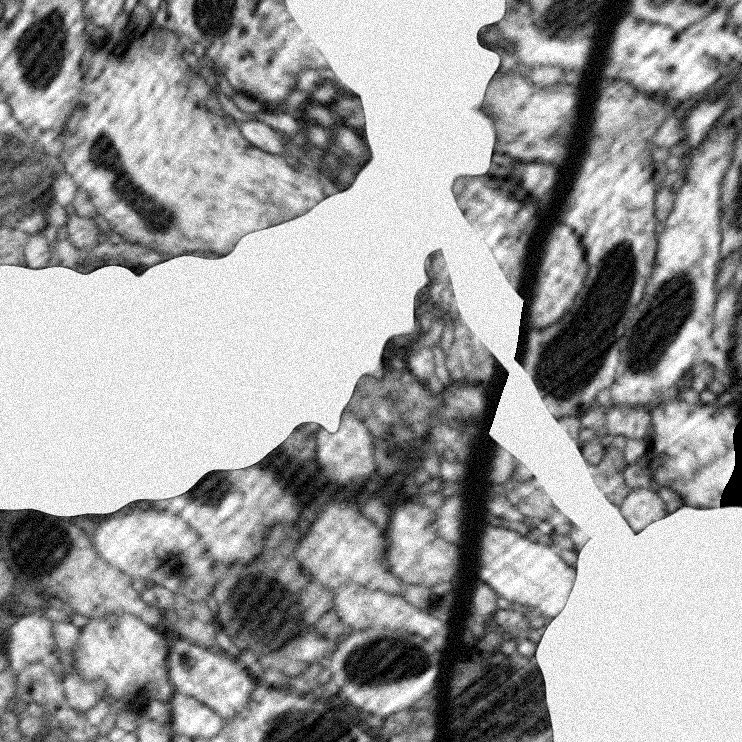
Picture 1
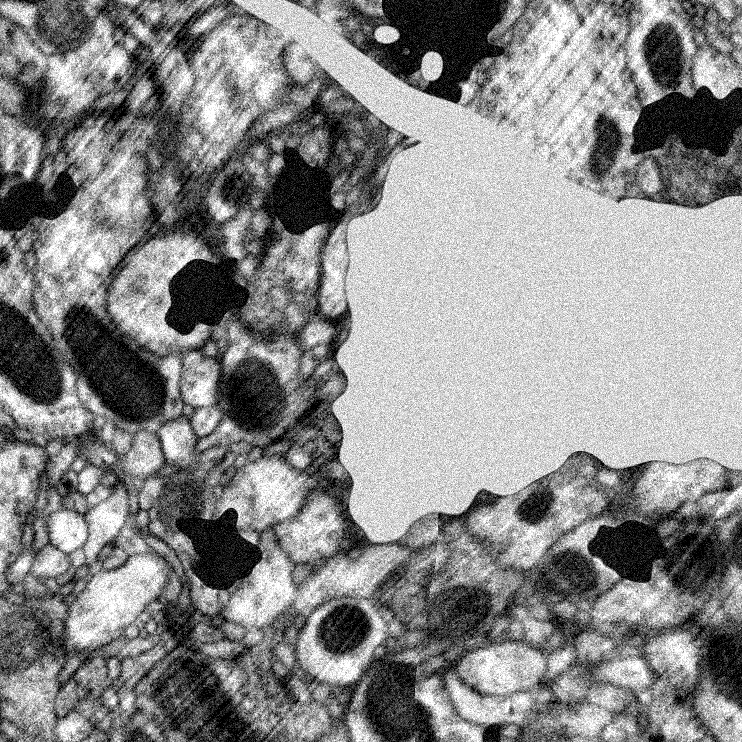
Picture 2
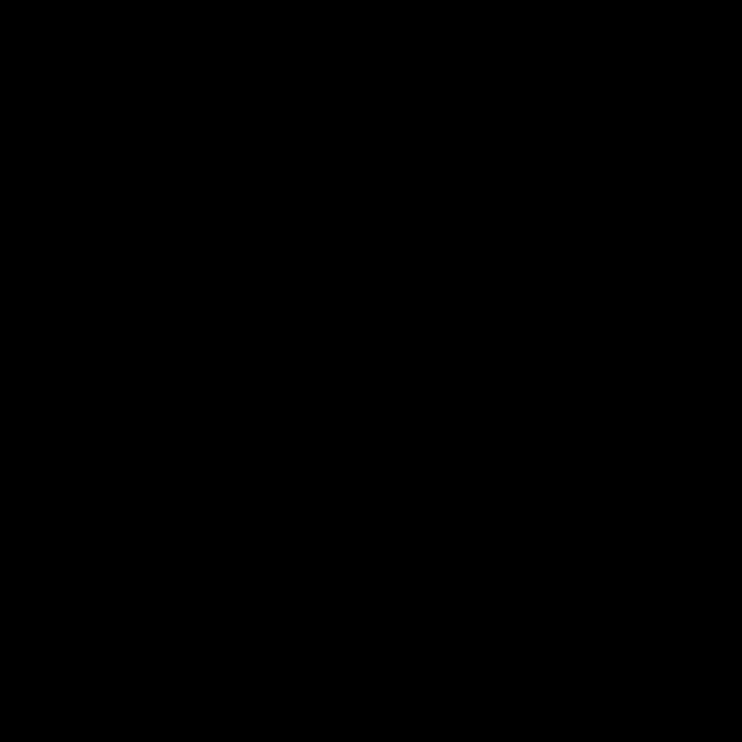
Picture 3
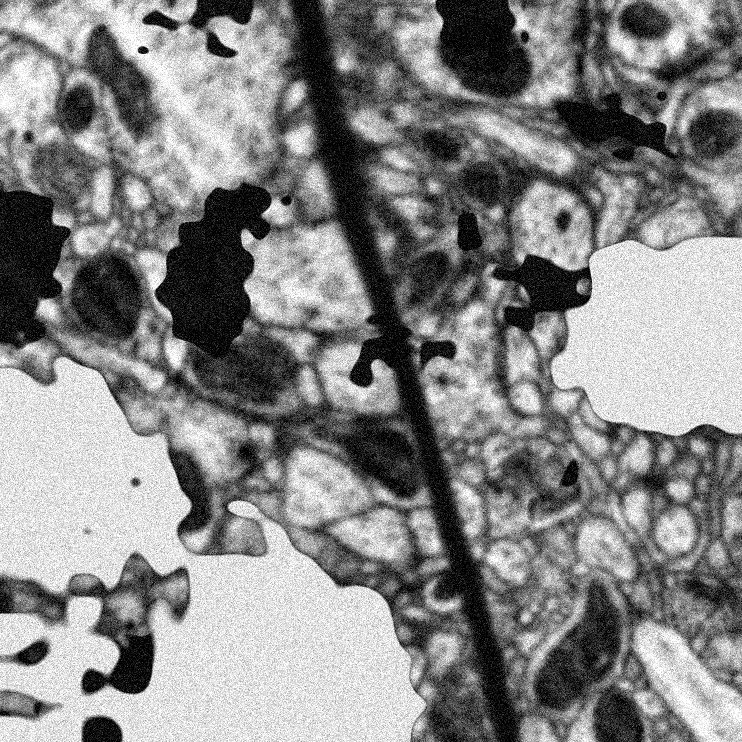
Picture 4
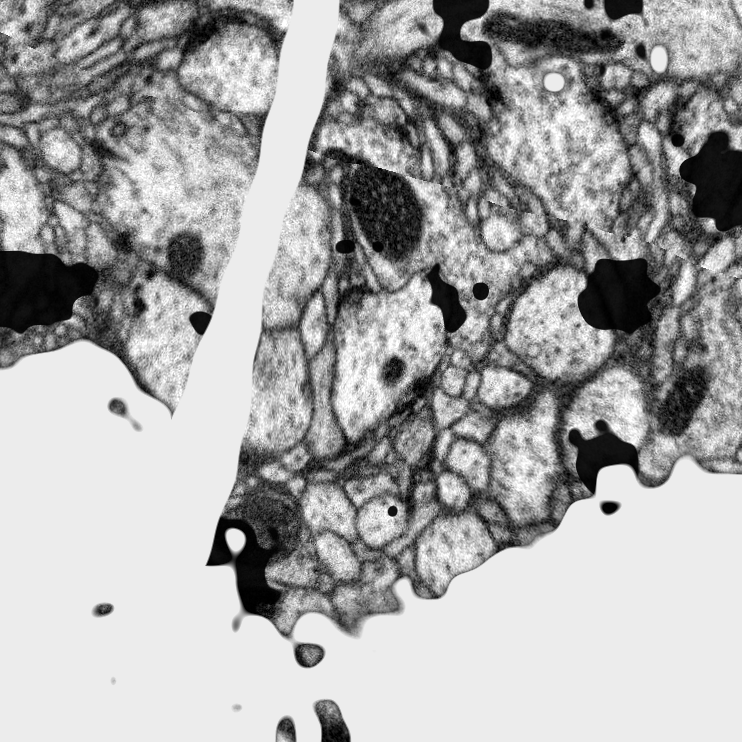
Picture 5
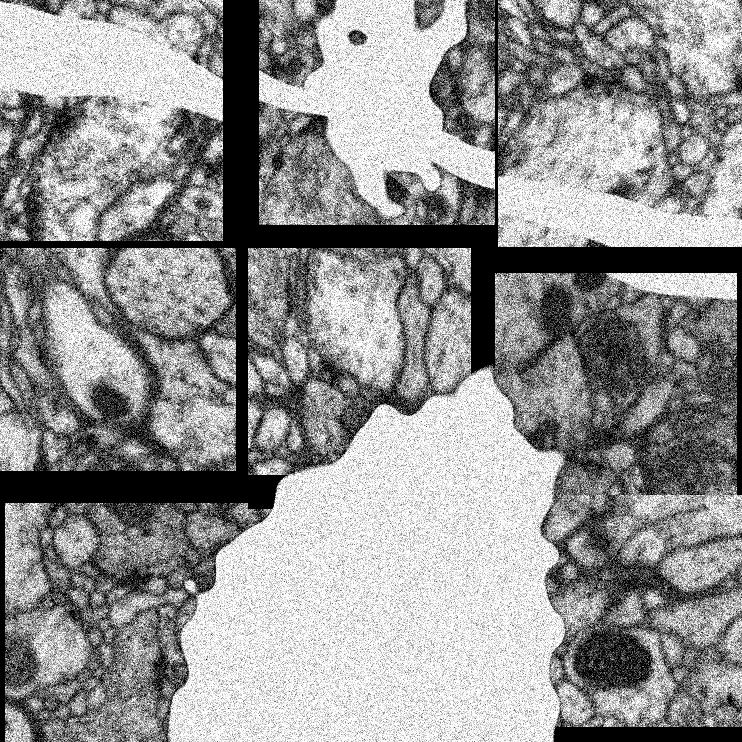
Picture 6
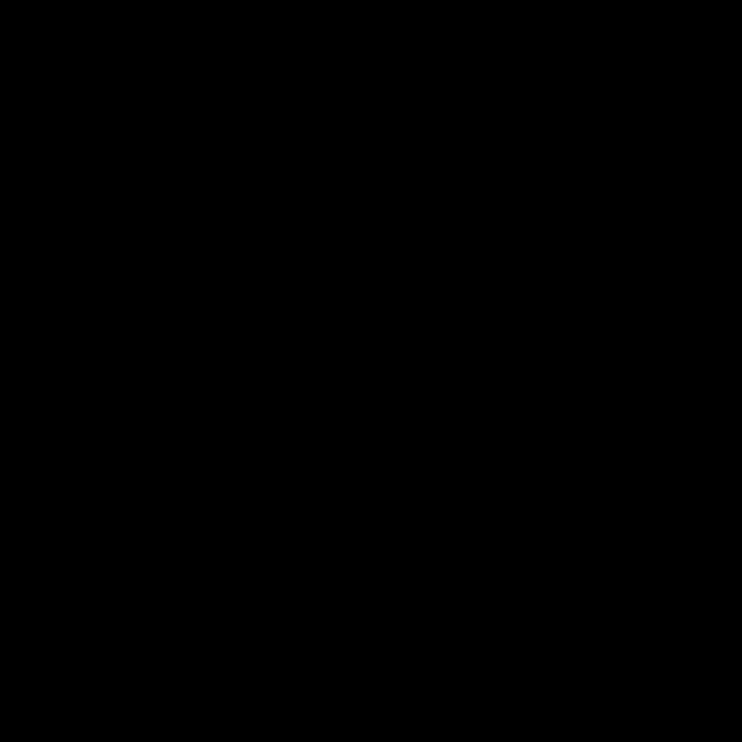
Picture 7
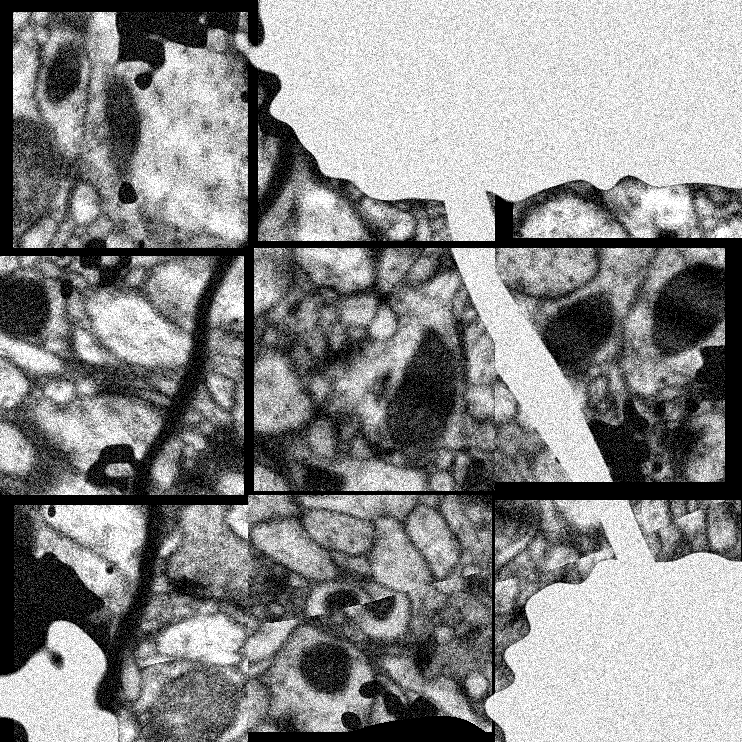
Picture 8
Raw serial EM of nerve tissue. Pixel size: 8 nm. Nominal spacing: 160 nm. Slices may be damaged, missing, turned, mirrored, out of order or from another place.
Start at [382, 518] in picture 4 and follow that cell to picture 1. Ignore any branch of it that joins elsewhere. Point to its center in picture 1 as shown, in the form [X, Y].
[366, 609]

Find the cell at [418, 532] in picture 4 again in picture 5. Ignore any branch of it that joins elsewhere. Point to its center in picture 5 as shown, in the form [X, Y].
[452, 561]

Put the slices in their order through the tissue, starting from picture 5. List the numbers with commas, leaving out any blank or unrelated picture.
5, 6, 1, 2, 8, 4

